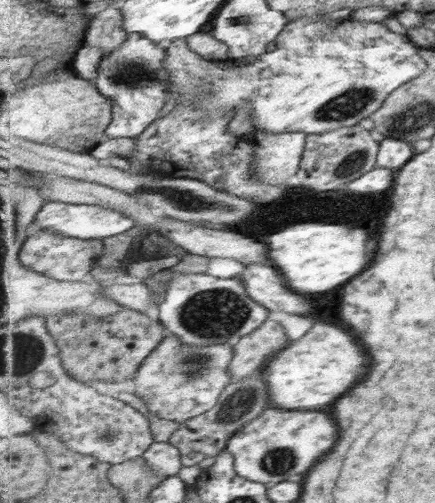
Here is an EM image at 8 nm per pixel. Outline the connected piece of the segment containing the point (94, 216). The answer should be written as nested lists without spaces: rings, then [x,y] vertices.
[[[47,201],[39,211],[33,224],[33,230],[53,229],[58,233],[69,235],[70,237],[82,239],[102,239],[127,232],[135,226],[135,222],[130,216],[123,214],[113,208],[101,205],[67,204],[63,202]]]

